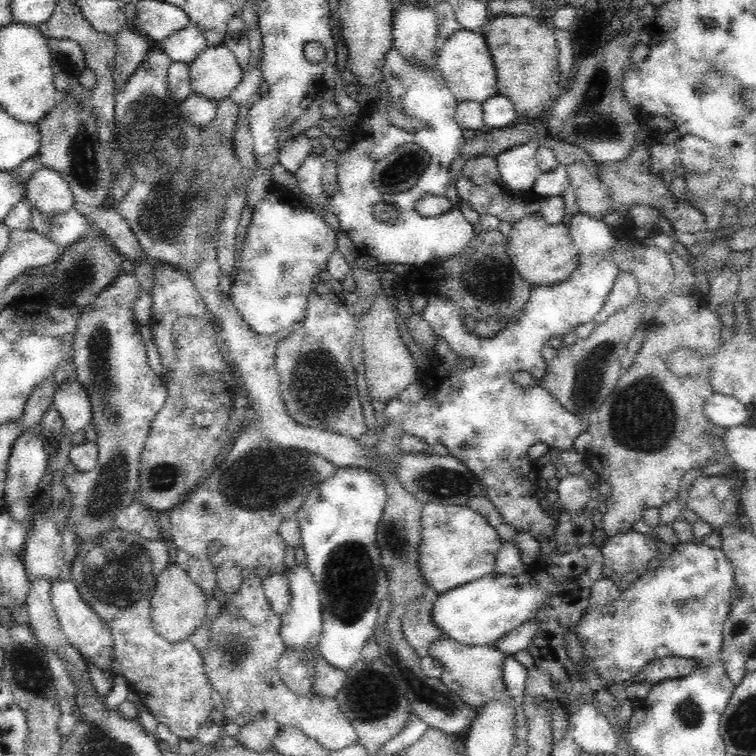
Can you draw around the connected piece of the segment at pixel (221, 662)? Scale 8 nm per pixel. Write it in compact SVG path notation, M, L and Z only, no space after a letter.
M254 571L244 573L236 594L227 596L220 616L211 620L208 648L201 651L206 674L213 688L223 698L222 711L226 721L236 723L242 728L260 714L269 714L275 722L278 722L280 732L300 730L307 738L317 741L327 750L343 750L359 739L352 724L341 711L336 697L319 697L312 692L307 695L297 695L281 681L277 668L282 653L287 649L281 637L281 615L271 609L261 583L262 579Z

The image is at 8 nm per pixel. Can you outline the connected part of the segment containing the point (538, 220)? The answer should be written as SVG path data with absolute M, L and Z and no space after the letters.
M540 211L531 212L513 223L507 238L507 254L514 269L531 285L562 283L578 267L580 252L571 240L569 227L563 223L547 223Z

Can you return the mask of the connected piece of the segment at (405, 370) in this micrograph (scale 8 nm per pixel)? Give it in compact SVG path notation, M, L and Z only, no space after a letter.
M380 292L371 308L359 320L368 396L384 403L397 397L406 386L417 378L418 368L416 359L398 334L396 323L398 312L394 306L394 299L386 296L384 292Z

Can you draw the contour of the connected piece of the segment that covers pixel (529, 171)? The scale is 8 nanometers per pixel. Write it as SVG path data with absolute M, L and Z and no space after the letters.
M542 136L532 142L513 146L495 156L504 189L516 194L531 194L534 181L543 171L538 168L535 154Z

